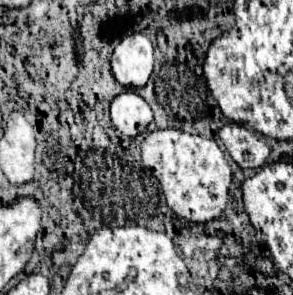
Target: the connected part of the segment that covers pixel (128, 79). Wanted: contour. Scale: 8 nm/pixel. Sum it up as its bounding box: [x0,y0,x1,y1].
[111,34,153,88]

